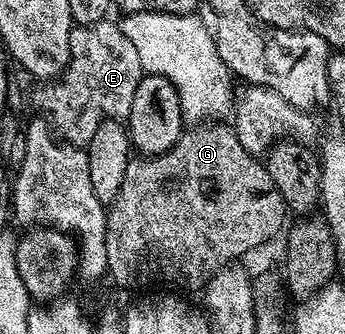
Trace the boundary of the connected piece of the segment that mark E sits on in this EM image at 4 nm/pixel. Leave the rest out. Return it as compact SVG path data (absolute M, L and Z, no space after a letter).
M107 19L97 21L95 25L78 25L70 31L70 62L66 72L53 83L43 84L42 89L34 93L34 101L39 105L41 112L48 118L51 126L56 130L61 140L70 145L86 147L106 118L129 118L132 107L132 95L136 95L136 87L143 77L140 67L140 55L136 55L136 47L124 35L121 24L112 23Z

